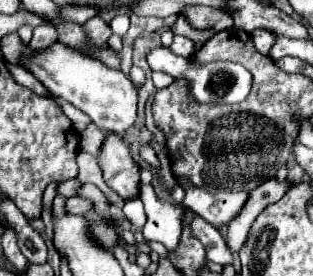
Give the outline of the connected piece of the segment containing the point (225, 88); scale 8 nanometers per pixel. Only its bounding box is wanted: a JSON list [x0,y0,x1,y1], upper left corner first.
[147,47,253,105]

